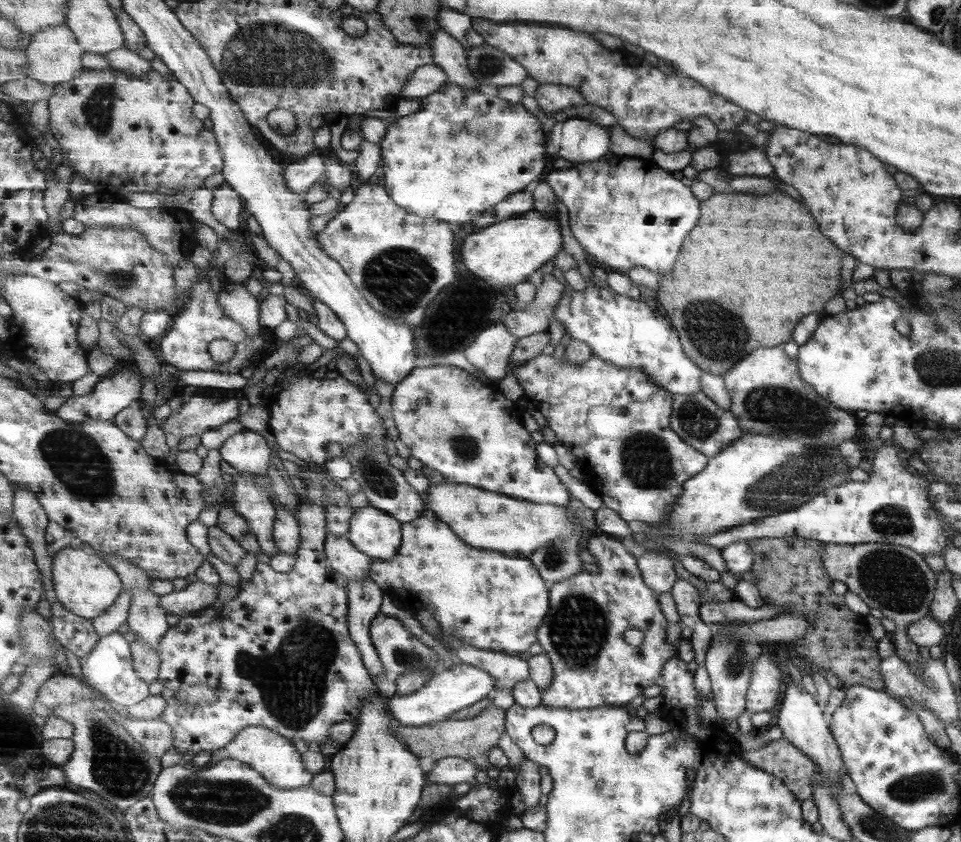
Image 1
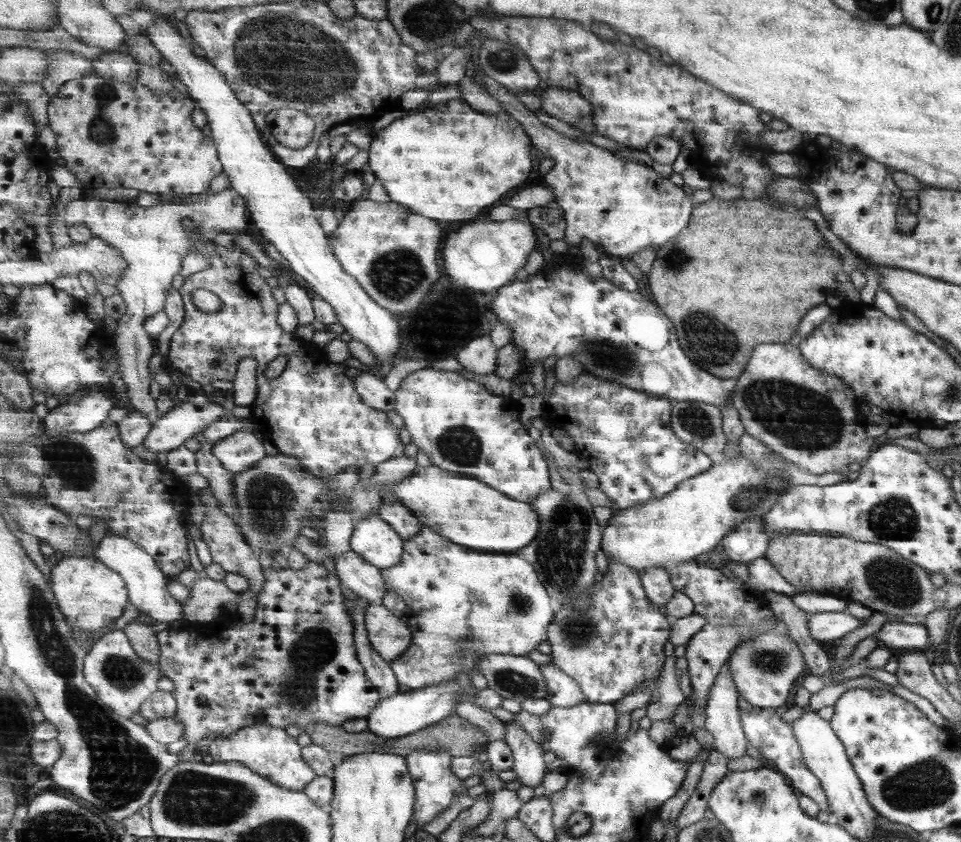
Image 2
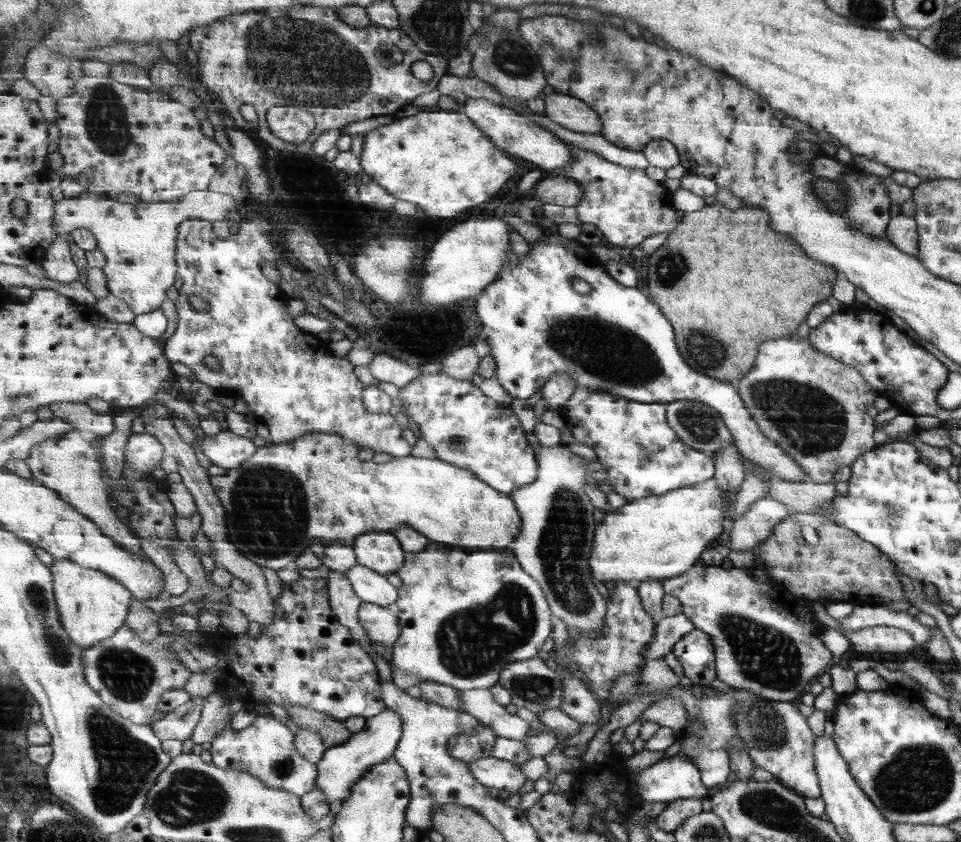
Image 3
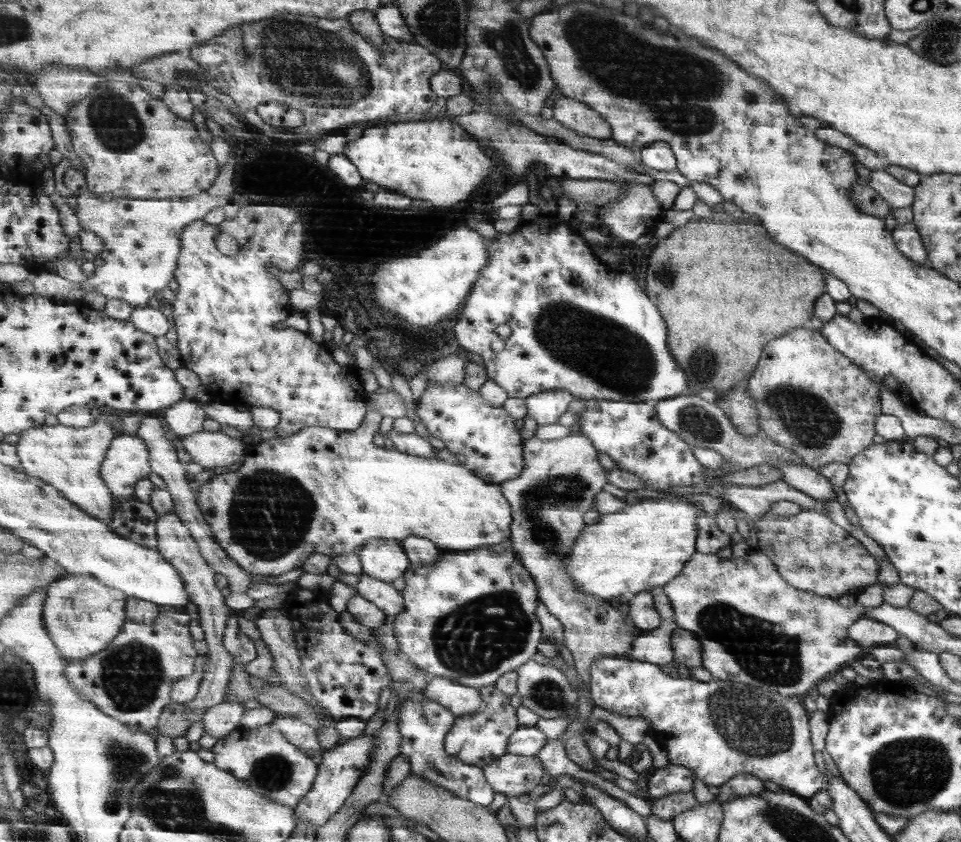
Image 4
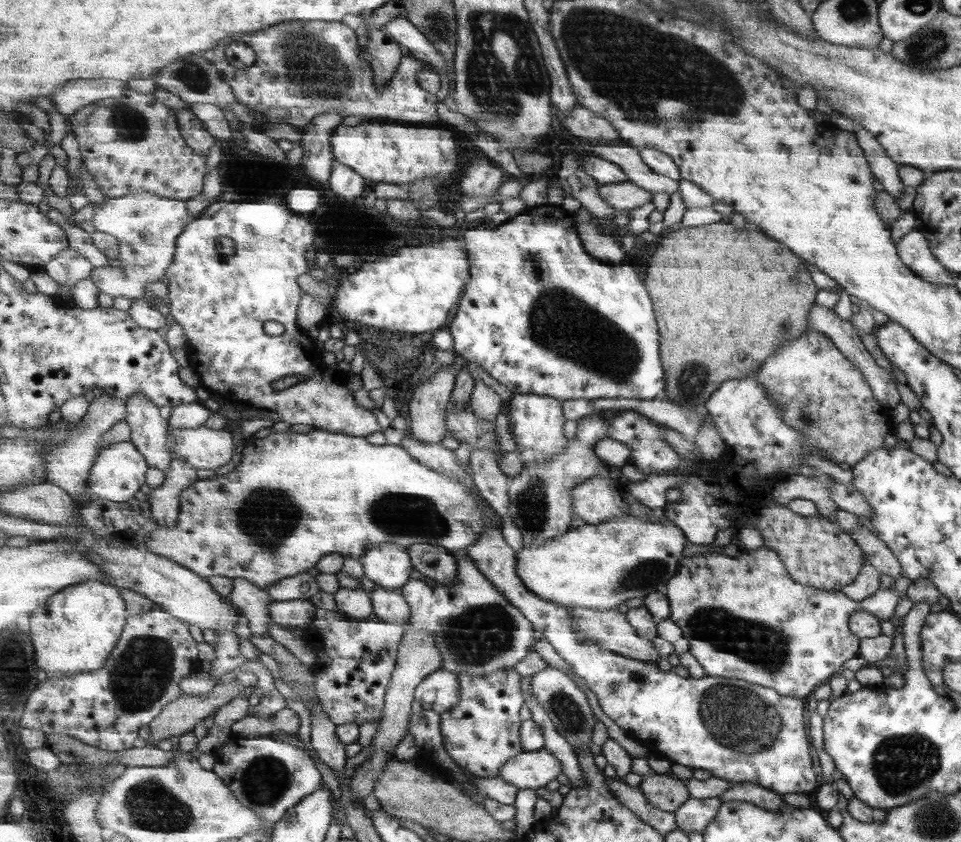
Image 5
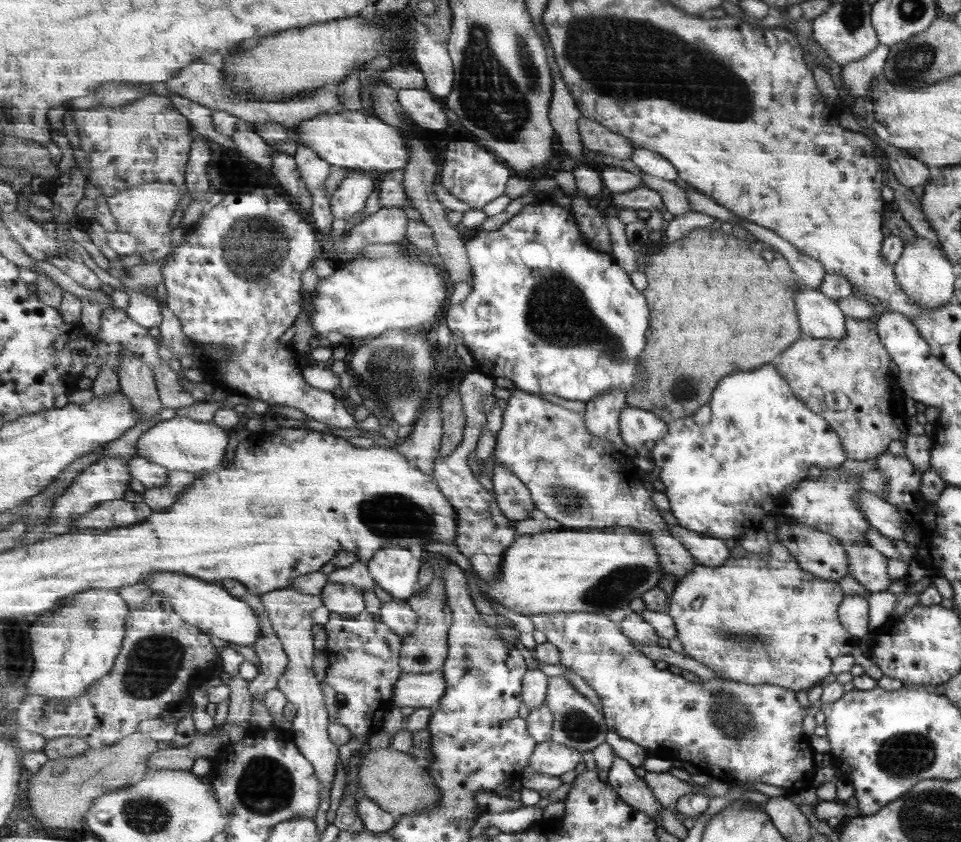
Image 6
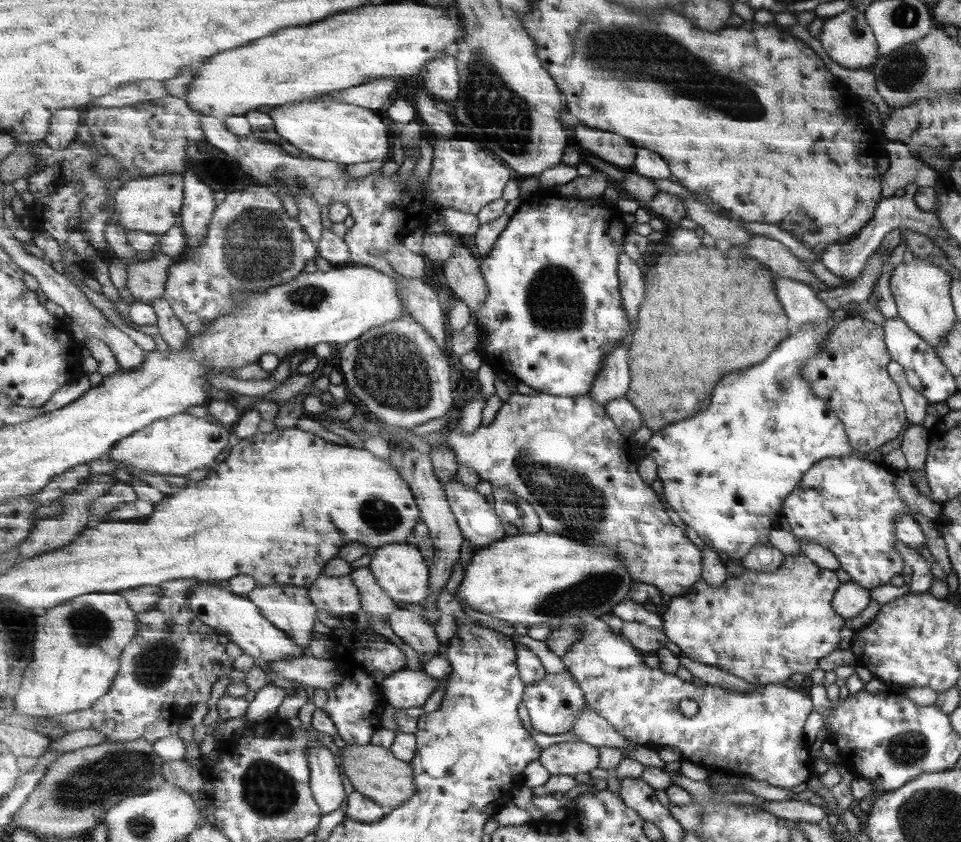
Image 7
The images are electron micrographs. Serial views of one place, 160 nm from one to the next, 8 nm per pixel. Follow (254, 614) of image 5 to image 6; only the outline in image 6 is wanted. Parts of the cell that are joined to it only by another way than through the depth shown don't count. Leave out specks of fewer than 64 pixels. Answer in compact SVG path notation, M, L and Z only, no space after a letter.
M252 593L247 601L260 616L260 623L264 632L260 632L260 639L253 648L260 659L260 671L250 682L251 694L268 693L278 688L278 682L285 674L290 663L282 640L277 636L272 622L266 617L264 606L259 594Z

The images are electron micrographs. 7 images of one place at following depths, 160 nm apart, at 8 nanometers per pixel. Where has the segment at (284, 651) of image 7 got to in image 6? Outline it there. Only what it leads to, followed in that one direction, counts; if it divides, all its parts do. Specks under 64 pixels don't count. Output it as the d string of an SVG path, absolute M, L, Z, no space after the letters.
M158 572L143 583L153 589L155 594L168 598L173 603L175 612L181 615L186 623L195 625L209 636L239 646L253 647L260 639L260 632L264 632L257 611L247 601L233 596L223 584L210 583L178 572Z

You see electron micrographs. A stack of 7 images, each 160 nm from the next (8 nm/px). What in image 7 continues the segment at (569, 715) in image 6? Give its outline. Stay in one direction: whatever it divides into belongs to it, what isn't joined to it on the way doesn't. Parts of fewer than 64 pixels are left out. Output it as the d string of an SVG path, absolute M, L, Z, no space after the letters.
M590 706L581 711L577 718L577 723L573 725L571 734L579 740L595 746L599 749L602 747L615 748L618 750L629 751L635 742L619 734L619 730L611 725L600 714L597 714Z

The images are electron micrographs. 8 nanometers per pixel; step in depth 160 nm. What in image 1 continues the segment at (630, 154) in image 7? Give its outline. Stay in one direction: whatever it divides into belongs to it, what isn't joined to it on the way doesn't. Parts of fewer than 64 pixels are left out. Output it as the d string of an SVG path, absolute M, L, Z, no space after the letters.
M539 84L534 98L540 108L549 114L588 103L576 88L559 84Z

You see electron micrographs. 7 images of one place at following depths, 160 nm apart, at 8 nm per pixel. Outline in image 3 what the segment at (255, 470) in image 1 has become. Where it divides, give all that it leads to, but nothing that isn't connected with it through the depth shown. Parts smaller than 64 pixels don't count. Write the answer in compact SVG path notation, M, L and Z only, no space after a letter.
M226 430L215 436L206 435L200 442L200 448L215 466L225 470L236 469L251 458L258 447L253 440Z

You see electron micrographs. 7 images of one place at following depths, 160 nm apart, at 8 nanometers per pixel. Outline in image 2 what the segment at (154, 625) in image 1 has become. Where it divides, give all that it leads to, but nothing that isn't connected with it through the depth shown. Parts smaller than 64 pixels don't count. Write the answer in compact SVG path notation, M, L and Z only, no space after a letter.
M107 531L97 546L96 557L124 577L130 592L130 602L137 606L141 614L150 616L157 623L168 622L169 626L174 620L184 619L184 606L171 594L167 575L139 543Z

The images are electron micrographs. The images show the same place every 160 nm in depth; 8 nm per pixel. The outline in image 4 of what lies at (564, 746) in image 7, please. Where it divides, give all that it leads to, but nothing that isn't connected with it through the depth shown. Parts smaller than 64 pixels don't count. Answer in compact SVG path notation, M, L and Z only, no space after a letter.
M505 754L487 765L483 772L497 794L519 797L541 785L546 769L537 757Z

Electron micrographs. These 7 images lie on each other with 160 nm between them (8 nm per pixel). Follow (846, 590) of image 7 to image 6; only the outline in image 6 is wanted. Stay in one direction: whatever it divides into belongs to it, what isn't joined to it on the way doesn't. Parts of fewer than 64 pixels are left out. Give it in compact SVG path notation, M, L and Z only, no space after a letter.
M859 595L844 596L836 610L838 620L857 642L868 634L868 601Z

